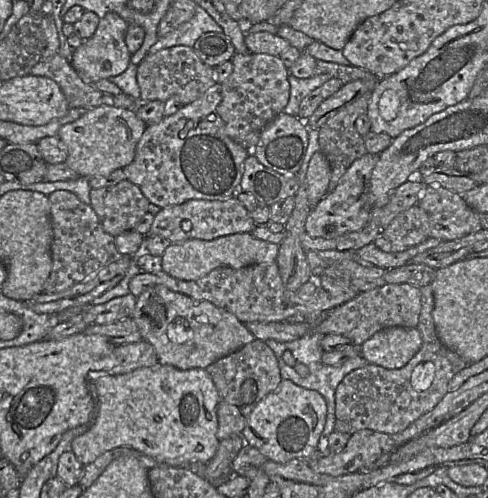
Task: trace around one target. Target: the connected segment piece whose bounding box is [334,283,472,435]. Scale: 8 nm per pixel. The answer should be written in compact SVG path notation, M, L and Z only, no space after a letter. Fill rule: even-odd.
M432 285L420 289L421 311L417 329L422 337L421 348L401 368L387 369L369 363L347 374L335 391L334 431L349 435L365 429L386 434L401 432L434 408L448 392L453 376L472 364L441 343L432 316L435 303Z

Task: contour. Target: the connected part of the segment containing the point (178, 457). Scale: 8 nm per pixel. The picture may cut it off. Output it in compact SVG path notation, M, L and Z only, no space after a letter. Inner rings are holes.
M156 364L153 367L138 368L129 373L120 375L90 375L88 381L94 399L93 418L90 420L90 429L74 438L72 441L72 453L84 466L94 462L103 453L118 447L132 448L138 453L152 458L158 464L182 468L187 468L191 463L208 463L215 456L220 443L216 435L218 429L217 405L219 402L219 395L212 379L205 369L194 368L179 370L170 365Z

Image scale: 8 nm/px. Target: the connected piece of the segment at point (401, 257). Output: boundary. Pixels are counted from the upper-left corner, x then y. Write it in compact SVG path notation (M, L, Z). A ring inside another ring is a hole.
M428 237L415 246L394 253L384 252L371 243L357 250L354 256L355 259L365 264L371 264L384 269L393 269L407 264L416 255L436 247L441 242L438 238Z

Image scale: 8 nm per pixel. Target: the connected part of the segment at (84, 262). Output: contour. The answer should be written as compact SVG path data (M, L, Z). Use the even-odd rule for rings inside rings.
M56 190L48 197L53 229L52 270L43 292L66 290L122 258L123 255L115 246L115 237L104 230L90 204L85 204L77 195L67 190Z

